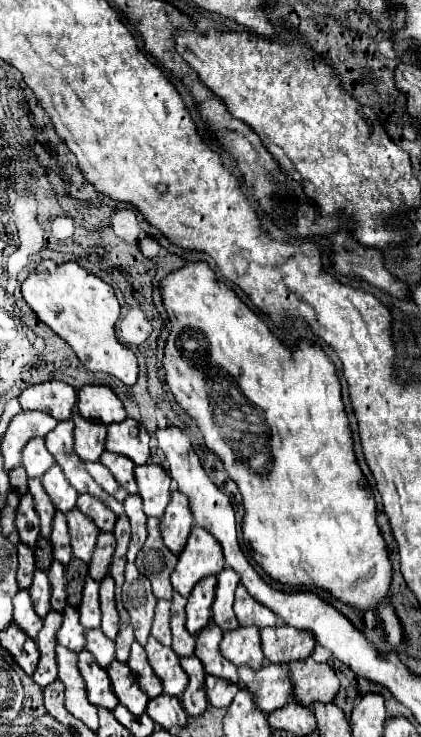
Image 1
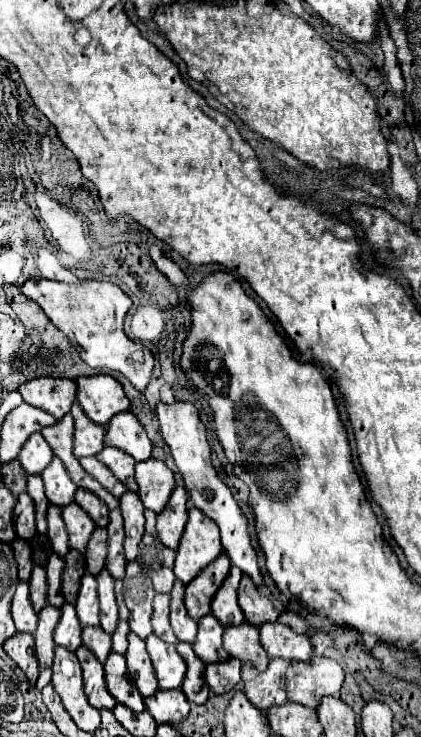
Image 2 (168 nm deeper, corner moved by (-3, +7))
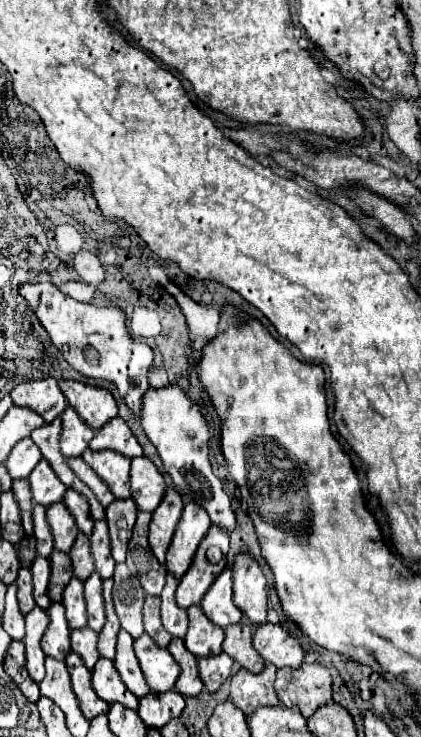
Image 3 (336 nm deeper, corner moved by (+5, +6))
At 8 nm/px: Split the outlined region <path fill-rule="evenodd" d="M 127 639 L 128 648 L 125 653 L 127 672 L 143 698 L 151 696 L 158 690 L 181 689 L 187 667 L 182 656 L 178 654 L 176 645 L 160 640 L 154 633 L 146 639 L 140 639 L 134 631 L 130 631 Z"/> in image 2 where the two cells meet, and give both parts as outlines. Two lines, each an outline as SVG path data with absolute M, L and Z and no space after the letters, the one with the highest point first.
M130 631L127 639L128 648L125 653L127 672L140 695L146 698L159 690L155 670L150 656L147 655L145 639L140 639L134 631Z
M154 633L145 639L145 643L158 680L158 689L181 689L187 667L182 656L178 654L176 645L160 640Z

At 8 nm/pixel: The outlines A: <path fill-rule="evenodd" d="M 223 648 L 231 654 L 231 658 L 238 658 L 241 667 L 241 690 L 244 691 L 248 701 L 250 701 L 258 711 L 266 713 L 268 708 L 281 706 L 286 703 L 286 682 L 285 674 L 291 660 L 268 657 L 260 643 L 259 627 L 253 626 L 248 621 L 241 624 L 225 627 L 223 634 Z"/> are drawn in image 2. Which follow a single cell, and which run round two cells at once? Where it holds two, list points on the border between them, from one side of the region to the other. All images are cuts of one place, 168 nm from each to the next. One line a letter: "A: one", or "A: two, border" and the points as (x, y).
A: two, border (270, 659), (265, 669), (261, 671), (249, 661), (242, 663)

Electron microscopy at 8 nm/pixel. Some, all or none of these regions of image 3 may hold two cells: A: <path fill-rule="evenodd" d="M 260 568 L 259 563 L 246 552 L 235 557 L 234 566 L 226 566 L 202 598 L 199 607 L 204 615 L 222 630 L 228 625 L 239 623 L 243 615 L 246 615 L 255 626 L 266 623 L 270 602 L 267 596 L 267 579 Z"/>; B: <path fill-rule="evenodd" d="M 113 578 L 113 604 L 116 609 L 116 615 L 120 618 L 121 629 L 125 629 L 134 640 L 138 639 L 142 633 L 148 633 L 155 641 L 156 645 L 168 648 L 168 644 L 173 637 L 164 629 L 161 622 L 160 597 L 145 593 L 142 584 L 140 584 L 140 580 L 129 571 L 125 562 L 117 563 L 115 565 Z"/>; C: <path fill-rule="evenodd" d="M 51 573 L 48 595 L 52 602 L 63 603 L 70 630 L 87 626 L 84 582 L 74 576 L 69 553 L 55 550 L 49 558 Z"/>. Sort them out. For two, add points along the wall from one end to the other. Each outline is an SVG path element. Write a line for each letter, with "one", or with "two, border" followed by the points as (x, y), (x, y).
A: two, border (232, 567), (230, 569), (232, 576), (232, 599), (235, 606), (243, 614)
B: two, border (146, 593), (142, 603), (142, 623), (145, 631)
C: two, border (73, 575), (62, 591), (62, 601)

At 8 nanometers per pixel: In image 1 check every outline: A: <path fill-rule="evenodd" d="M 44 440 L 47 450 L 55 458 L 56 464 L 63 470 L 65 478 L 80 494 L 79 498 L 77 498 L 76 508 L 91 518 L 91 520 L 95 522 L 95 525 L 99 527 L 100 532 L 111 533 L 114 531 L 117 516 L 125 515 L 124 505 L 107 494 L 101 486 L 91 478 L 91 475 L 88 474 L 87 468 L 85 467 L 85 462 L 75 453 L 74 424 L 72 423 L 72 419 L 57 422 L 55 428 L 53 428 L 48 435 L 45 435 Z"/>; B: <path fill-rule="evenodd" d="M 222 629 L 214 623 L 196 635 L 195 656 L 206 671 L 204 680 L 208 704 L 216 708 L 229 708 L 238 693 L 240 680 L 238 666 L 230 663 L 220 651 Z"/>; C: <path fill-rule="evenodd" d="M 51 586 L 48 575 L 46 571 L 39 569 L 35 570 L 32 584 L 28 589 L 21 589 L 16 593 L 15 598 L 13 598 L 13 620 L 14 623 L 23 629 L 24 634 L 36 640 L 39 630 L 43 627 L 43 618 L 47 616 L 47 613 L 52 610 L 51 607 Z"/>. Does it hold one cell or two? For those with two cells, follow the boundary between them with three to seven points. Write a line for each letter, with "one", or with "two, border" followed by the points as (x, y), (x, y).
A: two, border (80, 494), (86, 492), (96, 496), (117, 515)
B: two, border (206, 674), (225, 678), (239, 686)
C: two, border (28, 590), (31, 605), (42, 618)

